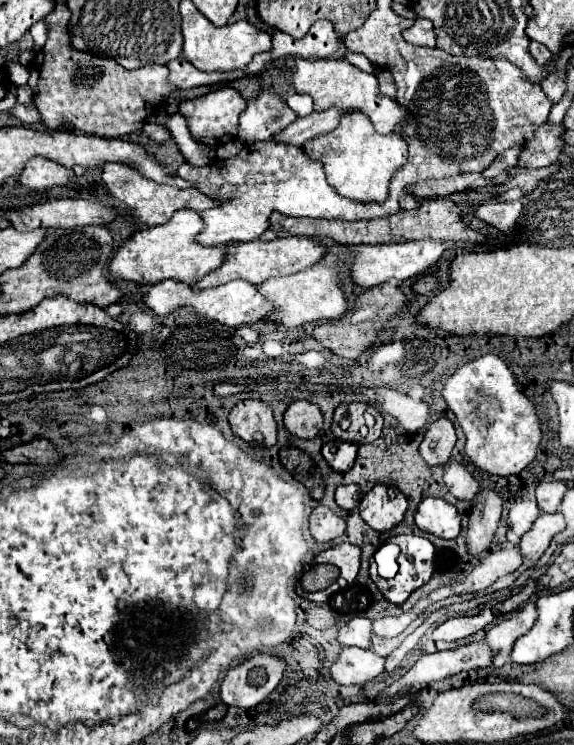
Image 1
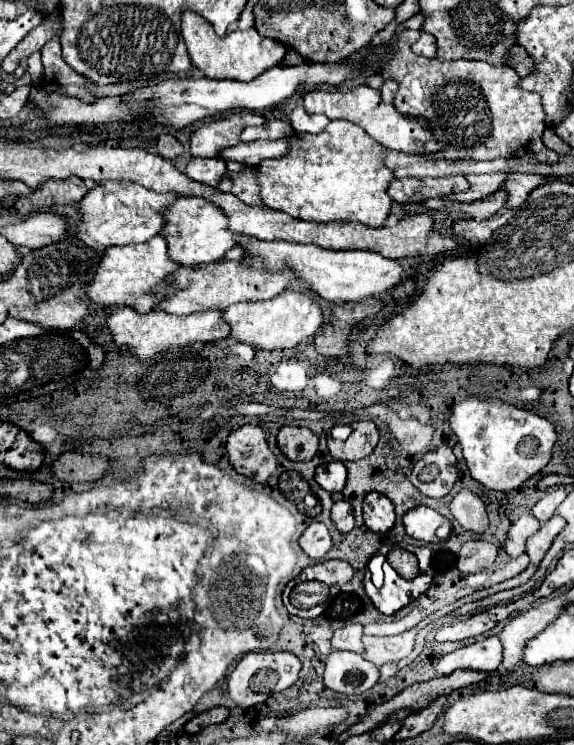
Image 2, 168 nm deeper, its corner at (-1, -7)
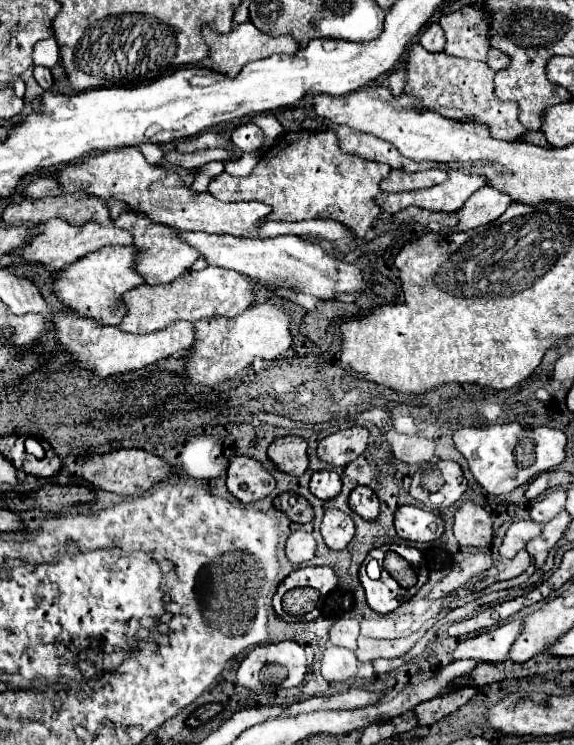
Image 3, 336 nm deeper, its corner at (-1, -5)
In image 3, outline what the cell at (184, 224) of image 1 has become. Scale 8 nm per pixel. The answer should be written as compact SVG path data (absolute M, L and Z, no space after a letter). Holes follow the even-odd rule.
M114 245L114 247L104 247L96 253L88 253L62 271L60 279L56 279L54 283L54 293L80 315L86 315L110 325L118 325L126 315L122 295L144 283L144 277L134 269L138 255L140 255L140 249L136 249L134 245L130 247Z

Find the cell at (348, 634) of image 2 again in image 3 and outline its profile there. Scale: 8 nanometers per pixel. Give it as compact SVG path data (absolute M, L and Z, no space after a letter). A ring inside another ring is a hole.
M340 619L330 629L330 643L338 647L356 649L356 637L358 637L358 621L356 619Z

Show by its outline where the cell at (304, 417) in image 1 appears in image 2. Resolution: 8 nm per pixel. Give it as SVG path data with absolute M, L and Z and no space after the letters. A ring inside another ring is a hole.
M282 427L278 447L290 461L310 461L318 451L318 437L306 427Z

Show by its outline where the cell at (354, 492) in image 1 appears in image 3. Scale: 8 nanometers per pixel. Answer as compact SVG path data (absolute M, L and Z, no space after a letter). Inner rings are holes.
M328 509L320 525L322 537L330 549L344 549L354 537L354 521L338 509Z

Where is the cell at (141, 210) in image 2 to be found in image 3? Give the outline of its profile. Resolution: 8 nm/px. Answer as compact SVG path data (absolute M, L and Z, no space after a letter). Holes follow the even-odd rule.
M50 219L44 223L44 233L32 237L32 243L26 243L24 247L24 259L32 263L44 263L54 269L66 267L80 257L98 251L106 245L132 245L132 233L126 229L118 229L114 221L110 223L98 223L98 221L86 221L82 225L72 225L64 219Z

